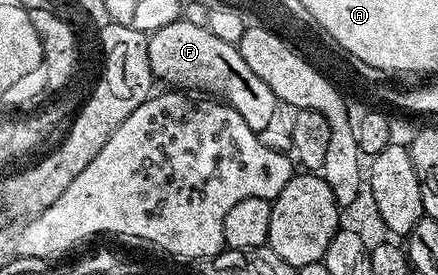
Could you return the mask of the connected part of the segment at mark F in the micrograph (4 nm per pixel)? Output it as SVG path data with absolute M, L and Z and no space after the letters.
M182 19L150 34L147 54L151 74L156 80L171 83L174 88L204 93L234 107L254 133L264 134L270 125L279 100L269 85L258 78L242 58L236 44L223 41L208 27L194 25Z

